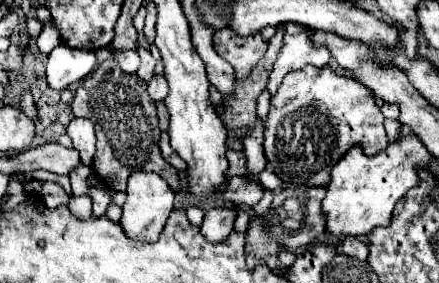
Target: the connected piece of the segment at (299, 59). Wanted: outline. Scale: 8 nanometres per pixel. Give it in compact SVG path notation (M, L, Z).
M286 23L284 25L284 45L278 53L278 59L274 63L274 69L268 79L268 93L276 95L278 87L282 85L284 77L292 71L304 69L306 65L324 67L330 61L330 51L316 51L312 43L308 43L308 29L300 27L298 23Z

